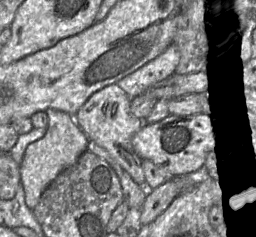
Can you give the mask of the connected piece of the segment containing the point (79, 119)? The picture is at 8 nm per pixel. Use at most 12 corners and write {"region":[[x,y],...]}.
{"region":[[116,83],[92,94],[74,118],[138,185],[132,146],[145,125]]}

